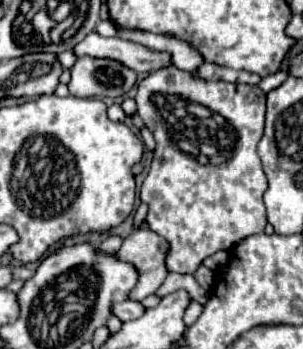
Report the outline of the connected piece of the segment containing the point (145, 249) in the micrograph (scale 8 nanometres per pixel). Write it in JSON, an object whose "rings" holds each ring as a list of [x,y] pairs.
{"rings":[[[146,222],[122,242],[116,258],[130,262],[138,270],[138,282],[128,294],[130,300],[142,302],[146,296],[154,294],[162,286],[164,278],[168,276],[164,264],[166,250],[166,240],[154,234]]]}

